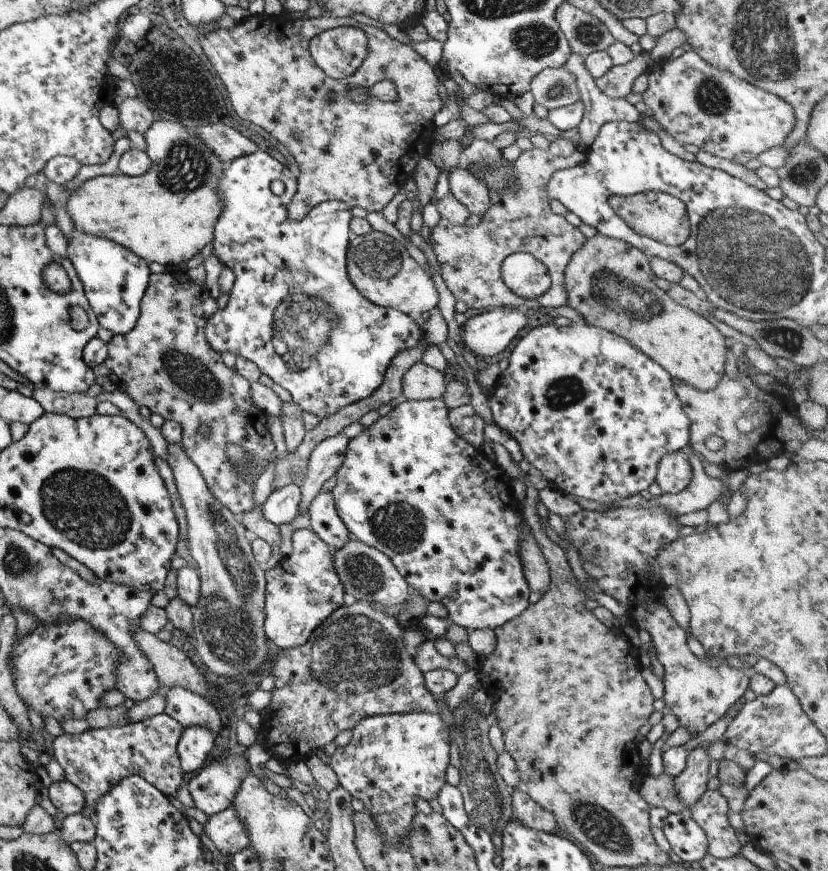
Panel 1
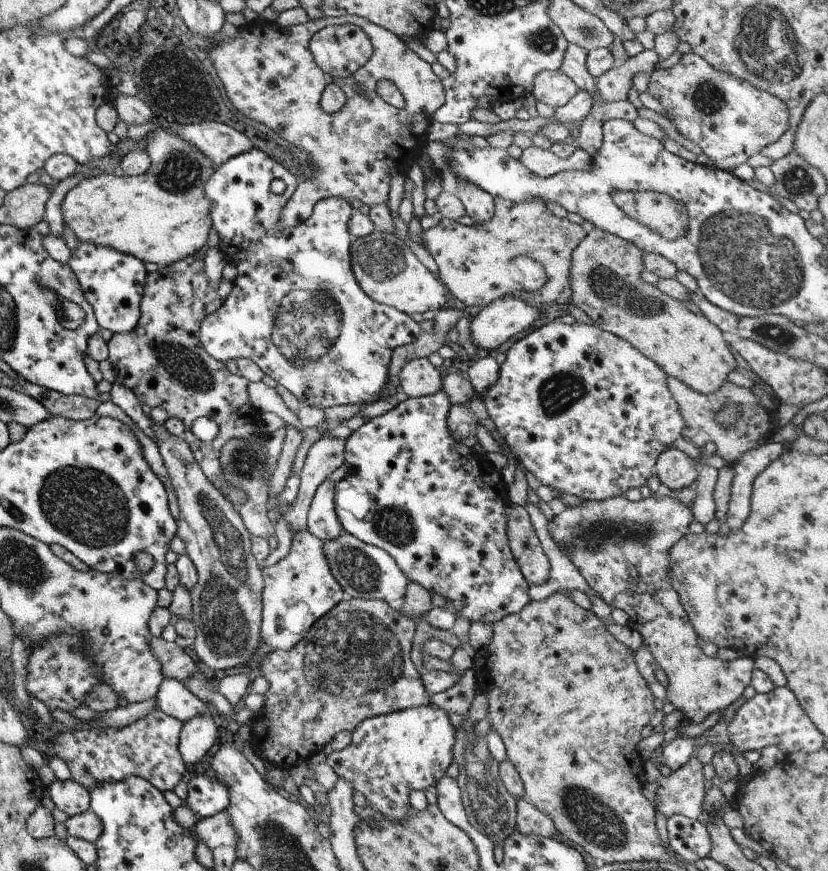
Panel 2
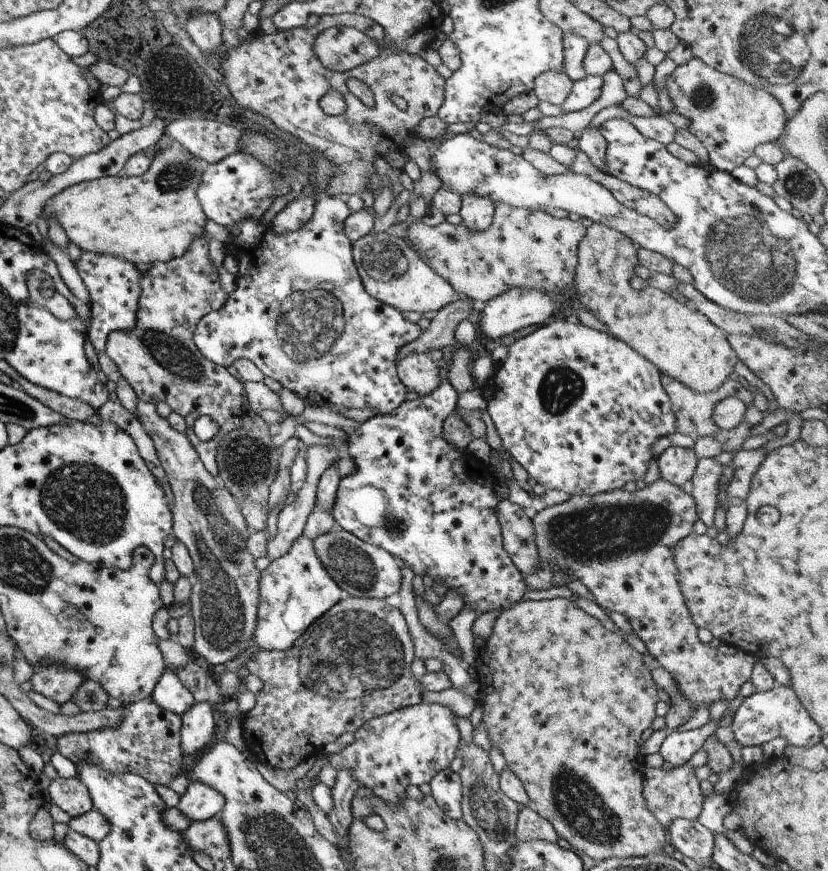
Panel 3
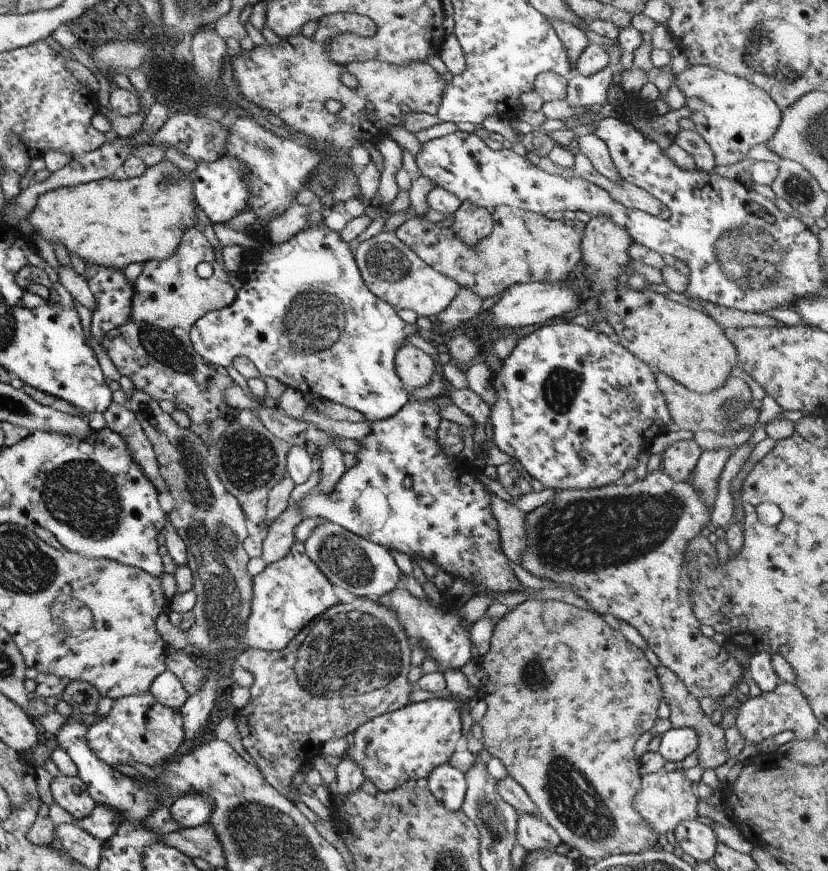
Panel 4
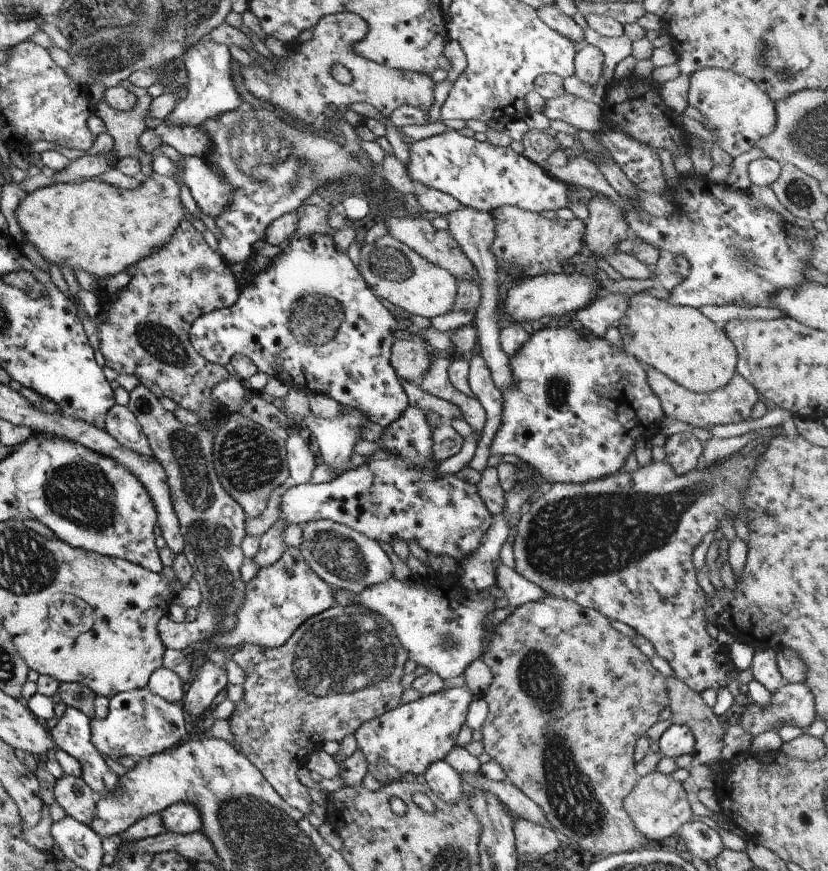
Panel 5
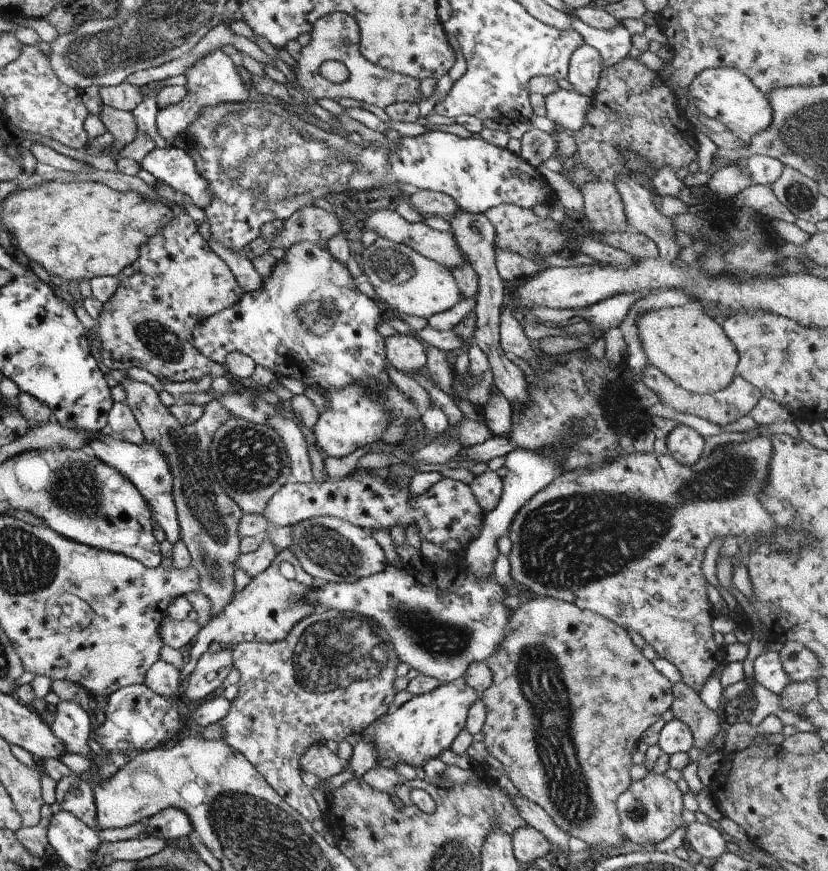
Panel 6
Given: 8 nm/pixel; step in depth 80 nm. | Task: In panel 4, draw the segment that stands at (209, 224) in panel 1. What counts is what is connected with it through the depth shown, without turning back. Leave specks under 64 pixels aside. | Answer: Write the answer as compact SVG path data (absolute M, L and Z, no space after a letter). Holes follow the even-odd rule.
M161 159L147 167L141 176L124 180L99 179L70 187L56 188L38 196L35 208L26 218L32 226L32 237L40 234L45 240L61 242L68 254L79 256L85 263L124 269L127 264L143 264L150 260L169 258L180 245L185 230L195 227L195 202L192 189L193 171L187 175L169 160Z

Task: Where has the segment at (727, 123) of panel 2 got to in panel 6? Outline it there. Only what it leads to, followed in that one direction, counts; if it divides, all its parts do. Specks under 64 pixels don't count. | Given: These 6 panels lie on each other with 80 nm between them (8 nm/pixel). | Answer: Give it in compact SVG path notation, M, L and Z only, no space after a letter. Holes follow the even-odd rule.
M718 67L699 72L688 87L689 96L697 110L708 118L715 118L726 130L733 132L743 142L741 153L746 153L749 138L762 132L771 122L771 108L763 95L739 70Z

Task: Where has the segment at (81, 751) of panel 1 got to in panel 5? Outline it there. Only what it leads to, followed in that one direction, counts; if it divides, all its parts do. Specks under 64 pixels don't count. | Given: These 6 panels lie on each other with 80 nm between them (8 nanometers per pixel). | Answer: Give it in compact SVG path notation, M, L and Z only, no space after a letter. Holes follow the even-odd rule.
M133 689L113 695L108 700L108 714L101 720L90 720L90 741L103 756L117 761L121 756L148 759L151 755L168 751L185 738L185 720L179 703L170 703L149 689Z

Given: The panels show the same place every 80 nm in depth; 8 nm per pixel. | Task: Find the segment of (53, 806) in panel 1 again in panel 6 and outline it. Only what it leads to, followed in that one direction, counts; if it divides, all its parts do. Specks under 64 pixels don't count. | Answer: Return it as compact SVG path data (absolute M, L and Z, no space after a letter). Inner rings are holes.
M73 773L65 775L56 782L54 793L55 800L63 811L71 813L89 828L94 828L96 821L94 796L87 781Z

